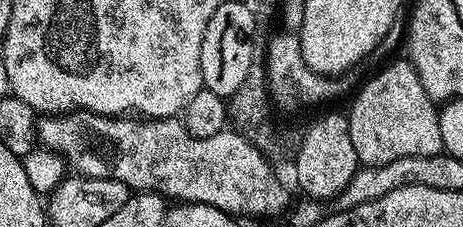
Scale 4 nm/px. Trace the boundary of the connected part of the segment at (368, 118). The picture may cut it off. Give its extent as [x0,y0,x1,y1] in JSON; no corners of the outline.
[348,58,443,166]

